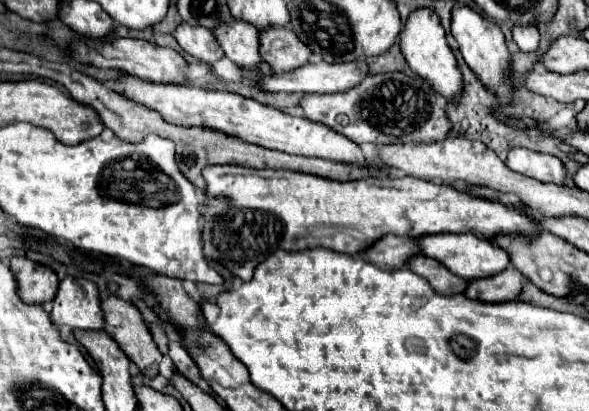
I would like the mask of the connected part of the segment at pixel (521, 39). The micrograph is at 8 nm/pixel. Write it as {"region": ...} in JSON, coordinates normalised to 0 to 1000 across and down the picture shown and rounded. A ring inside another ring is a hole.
{"region":[[[873,66],[869,71],[869,85],[873,85],[876,109],[890,129],[903,129],[917,109],[917,85],[913,85],[913,71],[910,66]]]}

